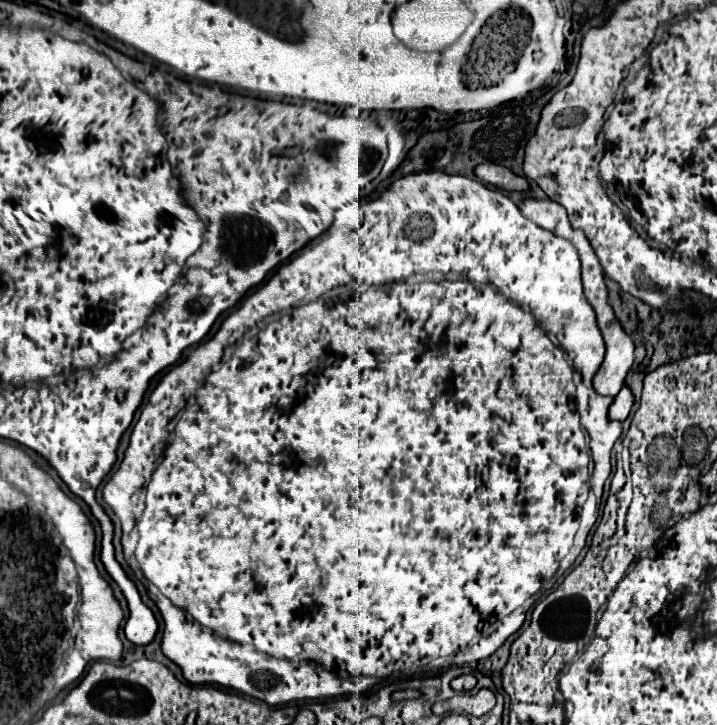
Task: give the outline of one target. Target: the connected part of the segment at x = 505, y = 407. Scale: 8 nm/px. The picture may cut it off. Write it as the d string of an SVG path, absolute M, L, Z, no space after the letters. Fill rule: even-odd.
M430 171L430 173L412 173L412 175L406 175L406 177L402 177L402 179L398 179L398 181L394 181L394 183L392 183L392 185L390 185L390 187L388 187L388 189L386 189L386 191L384 191L384 193L382 193L382 195L380 195L380 199L376 199L376 201L372 201L372 203L368 203L368 209L366 209L366 211L364 211L364 221L362 221L362 223L360 223L360 225L358 225L358 227L356 227L356 229L352 229L352 227L348 227L348 229L346 229L346 231L342 231L342 229L344 229L344 227L342 227L342 225L338 225L338 227L336 227L336 223L332 223L332 227L330 227L330 229L328 229L328 231L326 231L326 233L322 233L322 235L319 235L319 236L318 236L318 237L316 237L316 238L314 238L314 239L312 239L312 241L310 241L310 242L309 242L309 243L308 243L308 244L307 244L307 245L305 245L305 246L304 246L304 247L303 247L303 248L302 248L302 249L300 249L300 251L298 251L298 252L296 252L296 253L292 253L292 255L290 255L290 257L289 257L289 258L288 258L288 259L286 259L286 261L284 261L284 263L280 263L280 269L278 269L278 271L276 271L276 273L274 273L274 275L272 275L272 277L270 277L270 281L268 281L268 283L264 283L264 285L262 285L262 287L260 287L260 289L258 289L258 291L256 291L256 293L252 293L252 295L250 295L250 297L248 297L248 299L246 299L246 301L244 301L244 305L246 305L246 309L248 309L248 311L250 311L250 313L252 313L252 319L250 319L250 321L248 321L248 325L246 325L246 331L248 331L248 329L254 329L254 325L256 325L256 323L258 323L258 321L262 321L262 319L268 319L268 317L270 317L270 315L274 315L274 313L282 313L282 317L278 317L278 319L276 319L276 321L272 321L272 323L268 323L268 327L266 327L266 329L262 329L262 331L260 331L260 333L258 333L258 335L256 335L256 337L252 337L252 339L248 339L248 341L246 341L246 343L242 343L242 345L240 345L240 347L238 347L238 349L236 349L236 353L234 353L234 355L232 355L232 359L230 359L230 361L226 361L226 363L224 363L224 365L222 365L222 367L220 367L220 369L218 369L218 371L214 371L214 363L220 363L220 359L222 359L222 355L224 355L224 349L226 349L226 347L228 347L228 343L230 343L230 345L232 345L232 343L234 343L234 341L228 341L228 339L218 339L218 335L216 335L216 337L212 337L212 339L210 339L210 341L208 341L208 347L206 347L206 345L200 345L200 347L196 347L196 349L194 349L194 351L192 351L192 353L190 353L190 355L188 355L188 359L186 359L186 361L184 361L184 363L182 363L182 365L178 365L178 367L174 367L174 369L172 369L172 371L168 371L168 373L166 373L166 375L164 375L164 377L162 377L162 381L160 381L160 383L158 383L158 387L156 387L156 389L154 389L154 393L152 393L152 395L150 395L150 399L148 399L148 403L146 403L146 405L144 405L144 409L142 409L142 415L140 415L140 419L138 419L138 423L136 423L136 425L134 425L134 429L132 429L132 437L130 437L130 447L128 447L128 451L126 451L126 455L124 455L124 461L122 461L122 465L120 465L120 469L118 469L118 471L116 471L116 473L114 473L114 475L112 475L112 477L110 477L110 481L108 481L108 483L106 483L106 485L104 485L104 501L106 501L106 503L108 503L108 505L110 505L110 507L112 507L112 509L114 509L114 513L116 513L116 515L118 515L118 517L120 517L120 521L122 521L122 547L124 547L124 557L126 557L126 561L130 561L130 563L136 563L136 557L138 557L138 561L140 561L140 567L142 567L142 571L144 571L144 577L146 577L146 579L148 579L148 581L150 581L150 585L148 585L148 595L150 595L150 599L152 599L152 601L154 601L154 603L156 603L156 607L158 607L158 609L160 609L160 613L162 613L162 619L164 619L164 637L162 637L162 653L164 653L164 655L166 655L166 657L168 657L168 659L170 659L170 661L174 661L174 663L176 663L176 665L178 665L178 667L180 667L180 669L182 669L182 675L184 675L184 679L186 679L186 681L190 681L190 683L194 683L194 685L220 685L220 687L230 687L230 689L236 689L236 691L242 691L242 693L246 693L246 695L250 695L250 697L254 697L254 699L260 699L260 701L264 701L264 703L268 703L268 705L282 705L282 703L290 703L290 701L300 701L300 699L324 699L324 697L338 697L338 695L346 695L346 693L358 693L358 679L360 679L360 677L358 677L358 675L362 675L362 677L380 677L380 679L382 679L382 677L388 677L388 675L394 675L394 673L404 673L404 671L410 671L410 669L416 669L416 667L426 667L426 665L428 665L428 663L434 663L434 661L438 661L438 665L440 665L440 663L442 663L442 661L444 661L444 665L446 665L446 667L448 667L448 659L450 659L450 661L452 661L452 659L454 659L454 663L450 663L450 665L464 665L464 663L472 663L472 661L480 661L480 659L486 659L486 657L490 657L490 655L492 655L492 653L494 653L494 651L496 651L496 649L498 649L498 647L500 647L500 645L502 645L502 643L504 643L504 641L506 641L506 639L508 639L508 637L510 637L510 635L514 635L514 633L516 633L516 631L518 631L518 629L520 629L520 627L522 627L522 623L524 623L524 621L525 621L525 617L526 617L526 613L527 613L527 611L528 611L528 610L529 610L529 609L530 609L530 607L531 607L531 606L532 606L532 605L533 605L533 604L534 604L534 603L535 603L535 596L534 596L534 595L535 595L535 594L537 594L537 593L538 593L538 592L539 592L539 591L540 591L540 590L543 590L543 588L542 588L542 581L548 581L548 579L550 579L550 577L552 577L552 575L554 575L554 573L557 573L557 571L558 571L558 570L561 570L561 571L562 571L562 570L564 570L564 569L563 569L563 568L560 568L560 561L562 561L562 560L564 560L564 559L569 559L569 567L568 567L568 565L567 565L567 570L568 570L568 568L569 568L569 569L570 569L570 568L571 568L571 567L572 567L572 565L573 565L573 564L574 564L574 562L575 562L575 560L576 560L576 558L577 558L577 557L578 557L578 556L579 556L579 554L580 554L580 552L581 552L581 550L582 550L582 549L583 549L583 548L584 548L584 546L585 546L585 544L586 544L586 538L587 538L587 536L588 536L588 533L589 533L589 531L590 531L590 530L591 530L591 528L592 528L592 527L593 527L593 525L594 525L594 523L595 523L595 522L596 522L596 520L597 520L597 517L598 517L598 509L599 509L599 507L598 507L598 506L599 506L599 503L600 503L600 497L602 497L602 493L603 493L603 488L604 488L604 483L605 483L605 481L606 481L606 480L607 480L607 479L608 479L608 475L611 475L611 472L612 472L612 466L611 466L611 451L612 451L612 448L613 448L613 446L614 446L614 441L616 441L616 439L618 439L618 437L620 437L620 433L622 433L622 425L620 425L620 423L618 423L618 421L610 421L610 419L608 419L608 407L610 407L610 403L612 403L612 399L608 399L608 397L602 397L602 395L596 395L596 391L594 391L594 388L592 388L592 377L594 377L594 373L596 373L596 371L598 371L598 367L600 367L600 363L602 363L602 361L604 361L604 341L602 341L602 335L600 335L600 329L598 329L598 327L596 327L596 315L594 315L594 311L592 311L592 307L590 307L590 305L588 305L588 303L586 303L586 299L584 299L584 293L582 293L582 279L580 279L580 259L578 259L578 255L576 255L576 249L574 249L574 247L572 247L572 243L568 243L568 241L566 241L566 239L560 239L560 237L556 237L556 235L552 235L552 233L550 233L550 231L544 231L544 229L540 229L540 227L536 227L536 223L532 223L532 221L530 221L530 219L524 219L524 215L522 215L522 213L520 213L520 209L518 209L518 207L516 207L516 203L514 203L514 201L512 201L512 199L508 199L508 197L506 197L506 195L504 195L504 193L500 193L500 191L496 191L496 189L488 189L488 187L486 187L486 185L484 185L484 183L480 183L480 181L474 181L474 179L468 179L468 177L462 177L462 175L448 175L448 173L442 173L442 171ZM414 275L418 275L418 283L420 283L420 287L404 287L404 283L398 283L398 281L400 281L400 279L402 279L402 281L406 281L406 279L410 279L410 277L414 277ZM190 391L198 391L198 393L196 393L196 405L194 405L194 407L190 407L190 409L186 409L186 417L188 417L188 423L190 423L190 425L192 425L192 427L188 427L188 429L180 429L180 427L176 427L176 431L174 431L174 433L172 433L172 435L170 435L170 431L168 431L168 423L170 423L170 421L172 421L172 419L174 419L174 417L176 417L176 413L178 413L178 411L180 411L180 409L182 409L182 407L184 407L184 405L186 405L186 401L188 401L188 395L190 395ZM520 411L524 411L524 425L522 425L522 429L524 429L524 433L522 433L522 435L524 435L524 437L522 437L522 439L524 439L524 441L520 441L520 443L512 443L512 421L516 421L516 417L522 417L522 415L518 415L518 413L520 413ZM506 445L508 445L508 447L514 447L514 449L516 449L516 451L518 451L518 453L506 453ZM148 475L152 475L152 481L150 481L150 485L148 485L148 493L146 493L146 509L144 509L144 515L142 515L142 511L140 511L140 505L142 505L142 501L144 501L144 487L146 487L146 479L148 479ZM338 571L340 571L340 575L342 575L342 571L346 571L346 573L348 573L348 575L350 575L350 573L352 573L352 575L354 575L354 581L352 581L352 583L336 583L336 581L338 581L338 577L336 577L336 575L338 575ZM178 607L180 607L180 609L184 609L184 611L188 611L188 613L190 613L190 615L192 615L192 617L194 617L194 619L196 619L196 621L192 621L192 619L190 619L190 621L188 621L188 617L186 617L186 613L184 613L184 611L178 611Z

